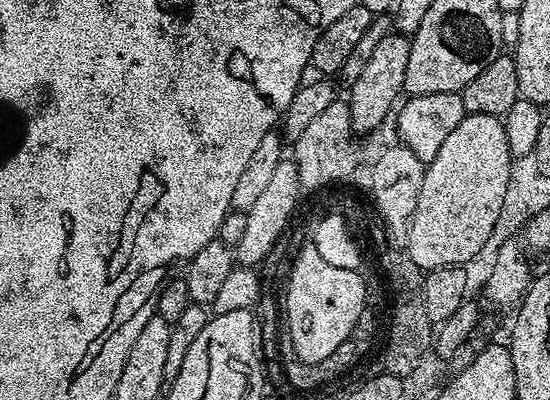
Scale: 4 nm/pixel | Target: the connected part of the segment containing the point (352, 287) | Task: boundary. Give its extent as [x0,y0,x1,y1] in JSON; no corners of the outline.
[284,244,370,364]

